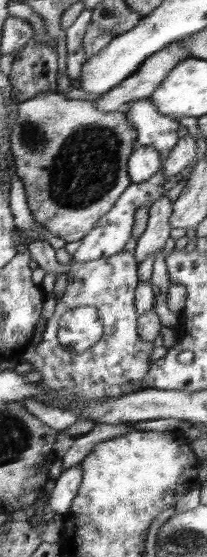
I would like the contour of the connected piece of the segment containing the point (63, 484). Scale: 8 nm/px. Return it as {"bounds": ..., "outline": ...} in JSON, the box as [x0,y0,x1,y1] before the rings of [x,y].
{"bounds":[47,463,83,514],"outline":[[[81,463],[73,469],[64,470],[63,473],[55,479],[56,484],[49,494],[47,506],[55,514],[64,514],[71,507],[72,500],[75,499],[76,493],[82,481],[83,472]]]}

